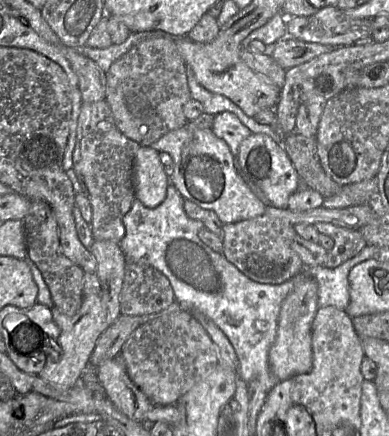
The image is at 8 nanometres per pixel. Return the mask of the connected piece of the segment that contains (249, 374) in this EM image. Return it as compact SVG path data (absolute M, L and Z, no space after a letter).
M171 184L167 189L165 200L156 208L147 208L137 198L131 209L123 217L125 235L119 242L126 263L143 263L163 273L170 281L175 301L184 311L200 311L224 332L233 345L239 364L239 375L246 384L259 381L266 392L280 382L271 372L268 354L273 345L279 323L283 301L293 288L293 280L282 284L262 284L245 276L235 265L230 263L222 253L213 251L204 244L198 233L205 228L201 221L191 219L185 213L184 198Z

